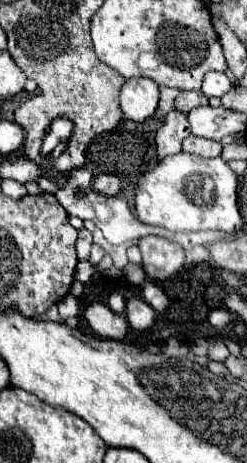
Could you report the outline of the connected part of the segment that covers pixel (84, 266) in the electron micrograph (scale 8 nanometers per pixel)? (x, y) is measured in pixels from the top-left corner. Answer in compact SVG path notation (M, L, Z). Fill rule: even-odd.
M82 260L76 268L76 280L80 280L82 284L88 284L94 278L94 274L96 274L96 270L88 260Z

